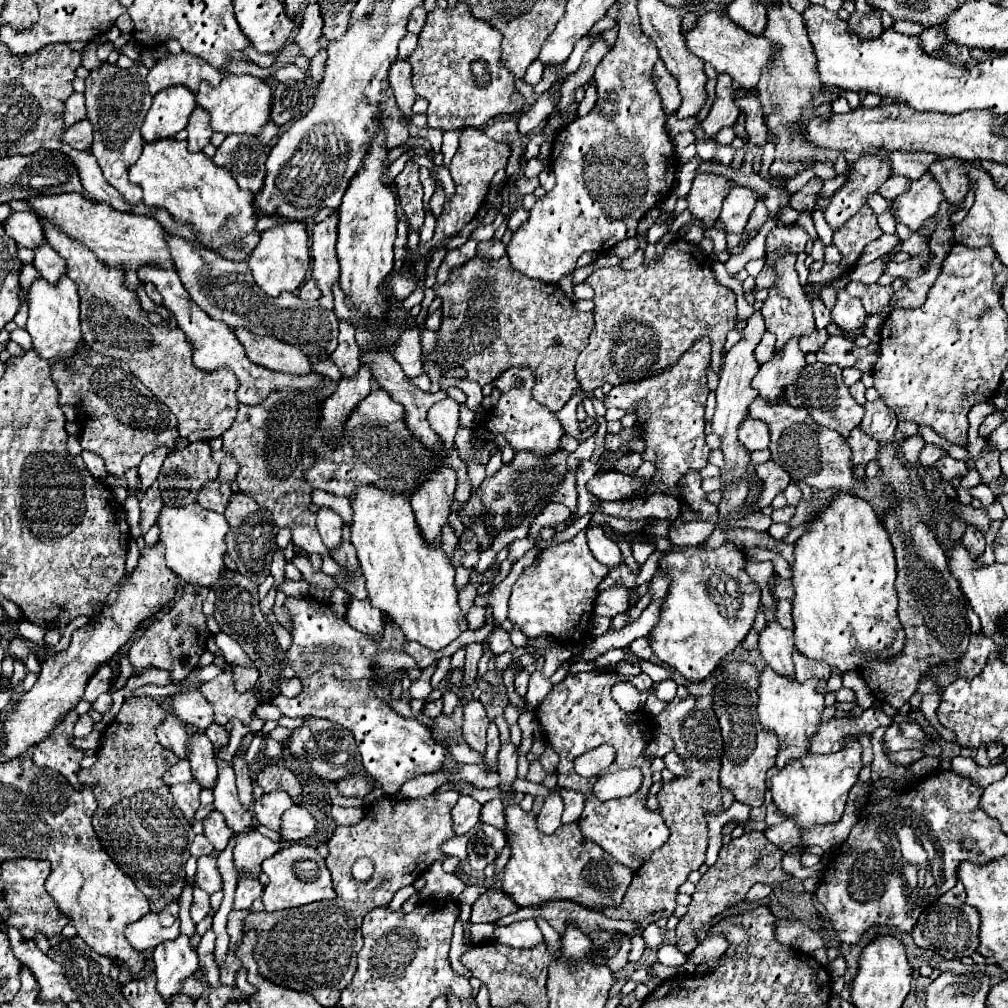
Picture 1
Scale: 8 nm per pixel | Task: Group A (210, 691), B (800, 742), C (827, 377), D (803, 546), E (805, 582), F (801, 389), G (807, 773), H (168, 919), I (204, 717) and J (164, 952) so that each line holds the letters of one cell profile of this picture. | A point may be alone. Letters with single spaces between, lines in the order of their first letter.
A
B
C F
D E
G
H
I
J

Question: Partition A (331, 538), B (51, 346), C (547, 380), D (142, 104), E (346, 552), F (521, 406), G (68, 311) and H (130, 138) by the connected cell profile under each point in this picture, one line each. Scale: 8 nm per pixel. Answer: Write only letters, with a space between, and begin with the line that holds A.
A
B G
C
D H
E
F

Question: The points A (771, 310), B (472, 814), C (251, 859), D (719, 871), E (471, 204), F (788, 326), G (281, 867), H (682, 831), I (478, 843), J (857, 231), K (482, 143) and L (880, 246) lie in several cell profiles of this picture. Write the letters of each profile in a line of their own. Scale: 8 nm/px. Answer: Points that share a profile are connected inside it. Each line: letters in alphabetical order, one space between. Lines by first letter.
A F
B
C
D
E K
G
H
I
J
L

